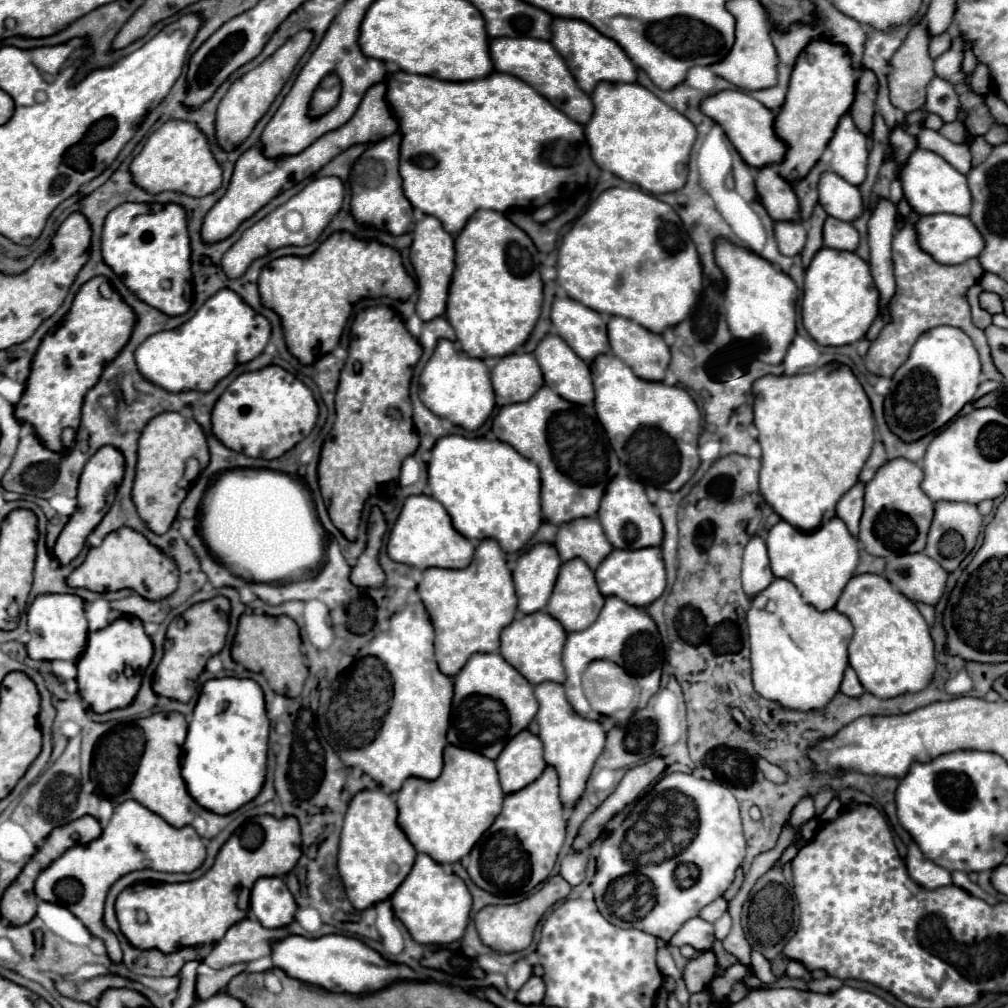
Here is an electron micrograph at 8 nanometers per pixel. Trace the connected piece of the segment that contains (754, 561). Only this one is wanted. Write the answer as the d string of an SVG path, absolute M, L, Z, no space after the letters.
M754 535L748 545L744 547L744 561L742 561L742 587L748 597L760 593L774 581L774 573L770 571L770 559L766 541Z

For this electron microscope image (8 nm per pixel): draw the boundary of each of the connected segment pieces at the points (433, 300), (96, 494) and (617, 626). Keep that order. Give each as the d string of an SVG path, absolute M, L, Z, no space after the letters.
M426 215L422 221L416 221L412 227L412 245L410 245L410 263L414 267L416 291L410 300L415 312L422 321L430 321L434 317L444 315L446 311L446 295L450 277L454 271L454 237L446 233L436 217Z
M106 445L102 449L98 449L90 461L86 463L82 475L80 475L80 485L78 485L78 509L76 513L70 517L70 521L66 523L66 527L62 529L56 545L54 545L54 557L58 559L60 565L68 565L84 547L88 533L102 521L102 517L108 513L110 503L114 499L116 487L120 485L124 477L124 457L118 449Z
M616 595L606 597L606 605L600 611L598 619L584 631L574 631L568 633L564 651L562 651L562 665L566 669L566 697L570 705L576 709L586 719L602 719L596 711L590 711L590 705L584 697L582 691L582 673L588 667L590 661L594 659L610 659L616 661L616 665L624 667L630 675L638 675L642 695L640 695L640 705L644 705L660 687L660 673L662 673L662 663L664 663L664 647L660 641L660 633L652 617L634 605L628 605Z

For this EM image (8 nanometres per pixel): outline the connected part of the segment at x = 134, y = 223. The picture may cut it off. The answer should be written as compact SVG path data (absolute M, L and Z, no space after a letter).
M120 205L108 213L102 229L102 259L104 263L124 281L124 285L146 305L162 311L168 317L182 315L190 309L184 299L184 289L192 281L190 273L190 239L184 219L184 209L180 205Z

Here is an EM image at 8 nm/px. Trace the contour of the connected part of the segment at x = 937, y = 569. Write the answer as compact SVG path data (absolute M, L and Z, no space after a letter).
M914 553L888 559L884 577L908 599L934 605L944 591L948 573L926 553Z

